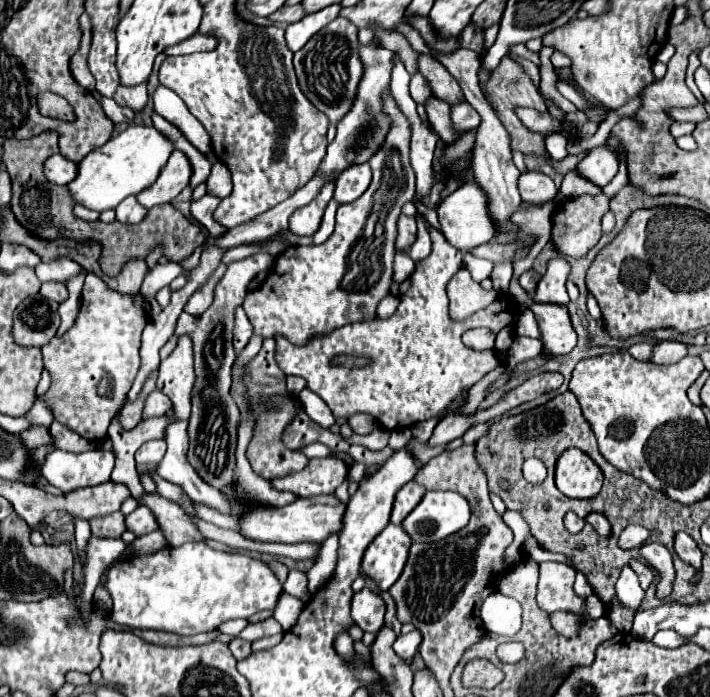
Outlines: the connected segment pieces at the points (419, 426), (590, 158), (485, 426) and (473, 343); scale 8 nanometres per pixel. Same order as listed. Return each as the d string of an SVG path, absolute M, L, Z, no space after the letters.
M442 417L430 418L424 422L413 424L410 429L418 430L413 431L413 436L415 438L421 438L421 442L426 443L431 437L436 424L441 420L441 418Z
M598 146L578 164L578 172L586 180L604 188L618 172L618 156L614 150Z
M488 422L471 427L463 436L463 444L475 444L483 435L485 435L491 424Z
M474 328L474 330L464 332L462 336L462 342L472 350L494 348L494 340L496 340L496 334L492 334L490 328Z

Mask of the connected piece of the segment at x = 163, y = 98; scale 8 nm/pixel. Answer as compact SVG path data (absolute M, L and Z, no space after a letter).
M162 85L158 86L152 95L154 110L164 116L168 122L178 126L184 136L202 152L210 154L210 136L204 126L188 112L187 106L178 98L178 94Z

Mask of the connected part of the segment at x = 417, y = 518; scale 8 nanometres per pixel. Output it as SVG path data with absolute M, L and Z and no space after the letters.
M426 492L402 522L414 542L436 542L470 522L470 504L458 492Z

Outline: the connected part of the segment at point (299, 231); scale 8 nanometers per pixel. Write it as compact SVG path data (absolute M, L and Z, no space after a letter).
M328 184L324 192L320 192L320 198L316 198L316 202L310 202L308 206L296 210L290 218L290 232L296 236L312 236L320 228L322 214L332 196L334 196L334 184Z

